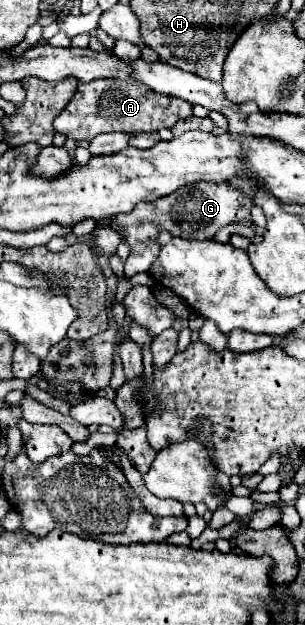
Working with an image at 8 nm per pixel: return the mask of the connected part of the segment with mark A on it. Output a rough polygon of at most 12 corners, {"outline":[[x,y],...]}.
{"outline":[[120,79],[80,83],[54,119],[78,141],[190,117],[188,101]]}

